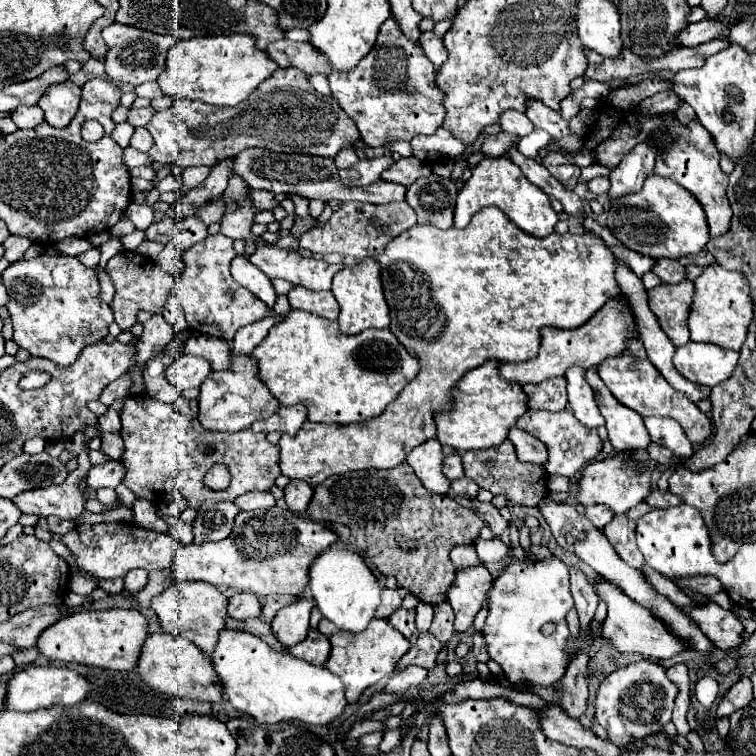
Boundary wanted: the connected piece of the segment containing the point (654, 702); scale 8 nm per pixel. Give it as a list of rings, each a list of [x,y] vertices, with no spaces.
[[[650,660],[632,662],[602,680],[594,702],[596,720],[608,732],[610,740],[620,750],[626,750],[630,740],[654,734],[670,722],[676,694],[678,688],[666,678],[666,670],[662,666],[652,664]]]

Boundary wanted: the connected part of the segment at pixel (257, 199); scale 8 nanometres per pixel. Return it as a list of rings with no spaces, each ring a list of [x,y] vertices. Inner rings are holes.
[[[250,188],[250,202],[254,206],[256,212],[264,212],[264,210],[274,210],[280,202],[276,200],[276,194],[274,192],[268,192],[268,190],[254,190]]]

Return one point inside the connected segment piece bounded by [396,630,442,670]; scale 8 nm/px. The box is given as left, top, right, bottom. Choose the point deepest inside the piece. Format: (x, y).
(424, 653)

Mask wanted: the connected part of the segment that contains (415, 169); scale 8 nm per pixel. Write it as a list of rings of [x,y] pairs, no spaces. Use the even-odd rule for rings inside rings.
[[[410,156],[410,158],[400,158],[398,162],[394,162],[394,164],[382,174],[382,178],[388,180],[388,182],[396,182],[396,184],[402,184],[402,186],[410,186],[410,184],[414,184],[418,178],[428,176],[430,172],[432,172],[432,168],[430,168],[426,162],[422,162],[422,160],[414,158],[414,156]]]

